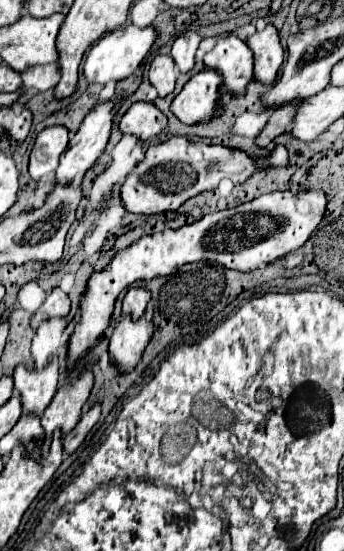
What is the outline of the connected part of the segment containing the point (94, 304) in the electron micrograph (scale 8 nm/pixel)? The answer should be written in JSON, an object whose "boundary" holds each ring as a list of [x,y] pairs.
{"boundary":[[[271,192],[263,194],[247,204],[227,208],[203,216],[201,220],[181,226],[177,230],[167,228],[157,234],[147,234],[135,240],[131,246],[119,250],[113,260],[99,272],[93,272],[87,290],[79,304],[79,322],[69,338],[67,370],[73,370],[77,360],[83,358],[93,346],[97,346],[103,332],[109,328],[115,300],[137,280],[153,280],[157,276],[175,274],[183,264],[191,262],[219,262],[225,268],[253,272],[275,260],[281,260],[289,252],[299,250],[313,230],[319,226],[325,212],[327,198],[323,192]]]}

